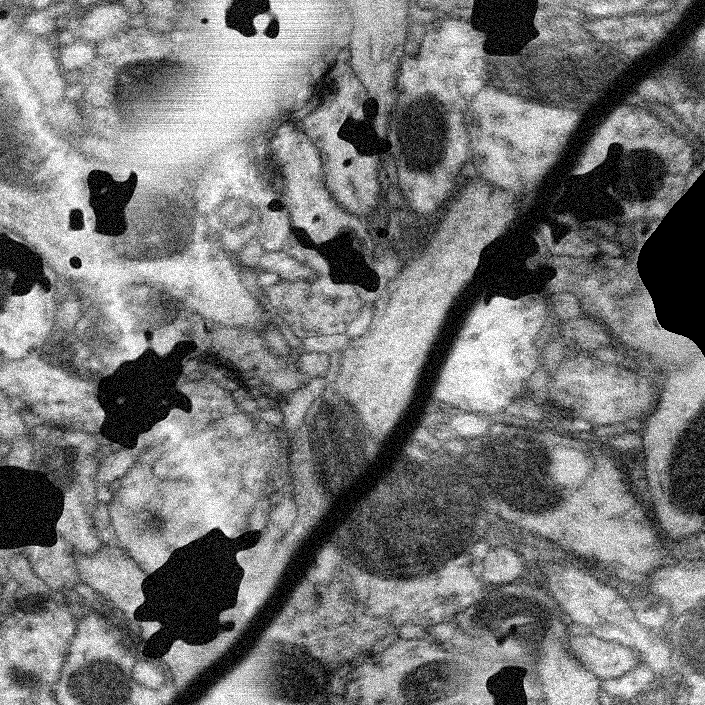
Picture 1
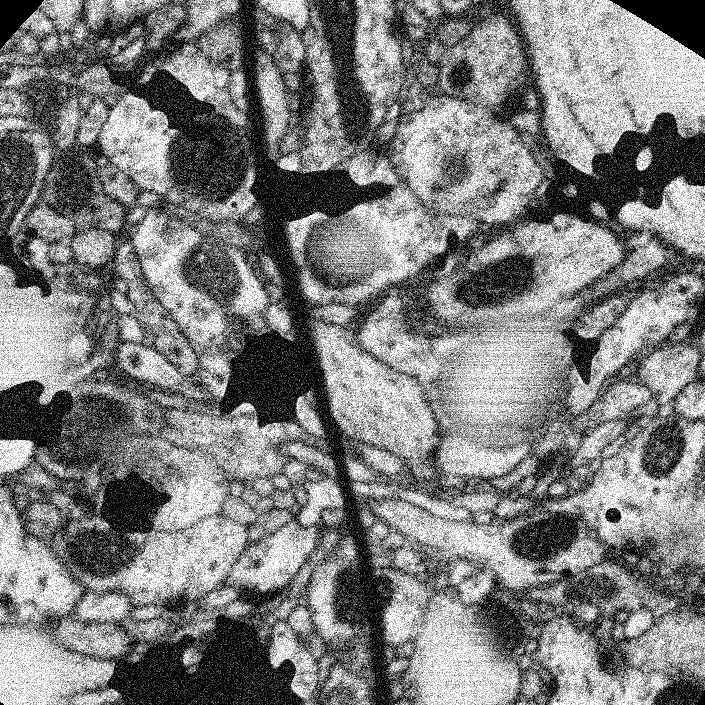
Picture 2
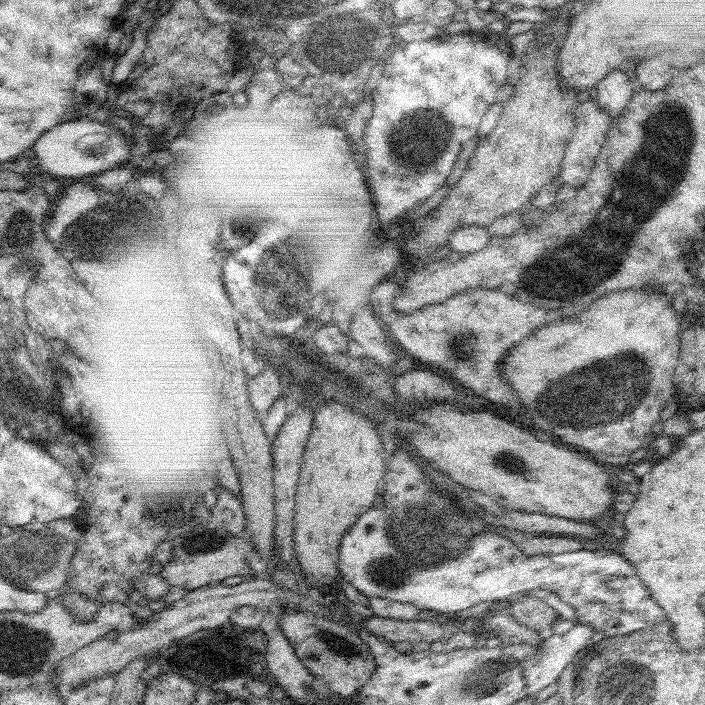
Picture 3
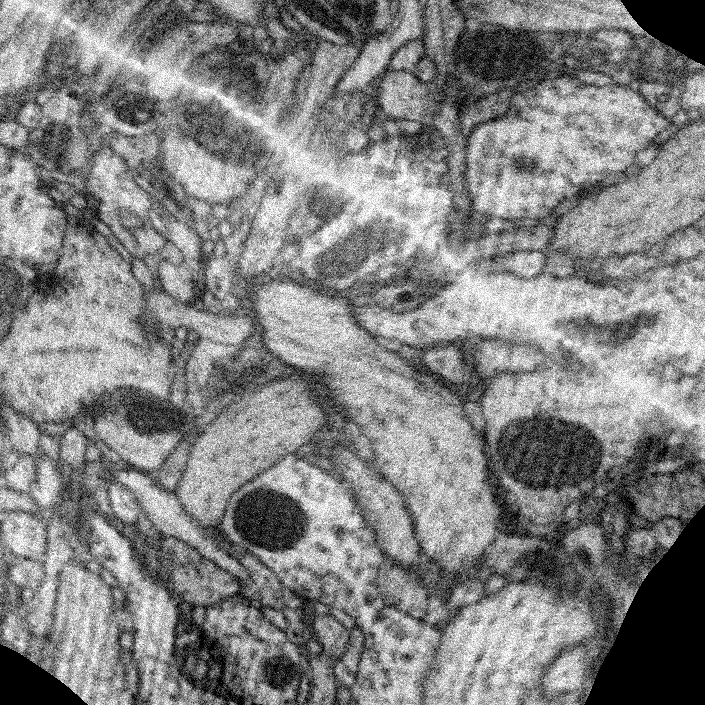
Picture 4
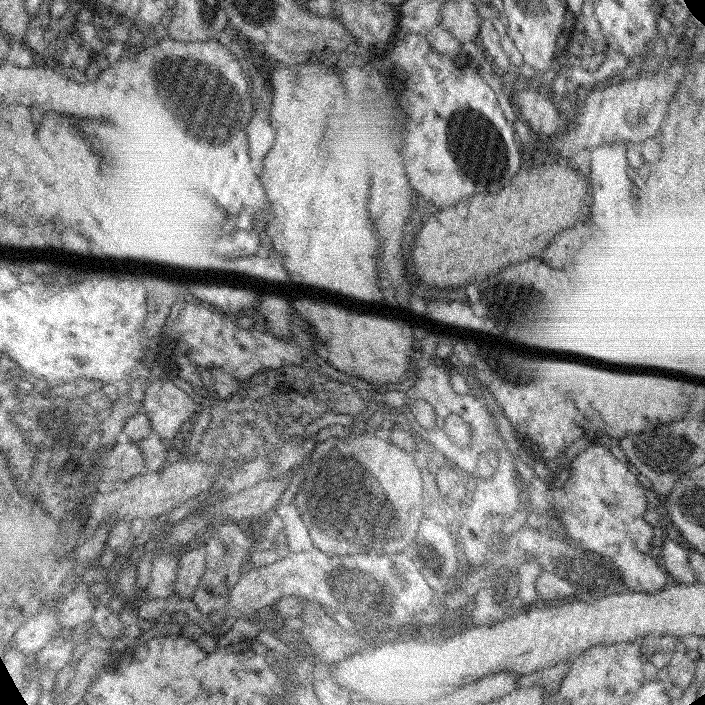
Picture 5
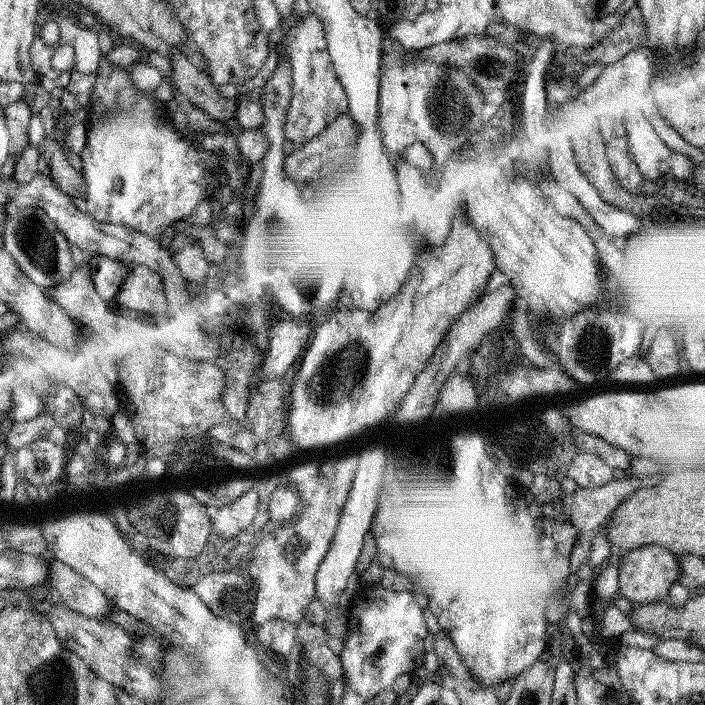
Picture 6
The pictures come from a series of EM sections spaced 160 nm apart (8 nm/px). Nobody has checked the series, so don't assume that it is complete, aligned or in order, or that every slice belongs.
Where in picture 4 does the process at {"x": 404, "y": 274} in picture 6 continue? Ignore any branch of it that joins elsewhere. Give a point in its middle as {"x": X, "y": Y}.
{"x": 704, "y": 314}

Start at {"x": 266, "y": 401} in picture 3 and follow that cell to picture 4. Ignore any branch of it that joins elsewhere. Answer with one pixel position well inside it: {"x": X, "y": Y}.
{"x": 163, "y": 313}

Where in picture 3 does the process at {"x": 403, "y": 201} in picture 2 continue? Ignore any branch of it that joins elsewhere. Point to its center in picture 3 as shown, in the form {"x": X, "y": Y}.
{"x": 458, "y": 341}

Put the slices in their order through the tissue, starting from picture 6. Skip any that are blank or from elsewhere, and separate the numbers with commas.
6, 5, 4, 3, 2, 1

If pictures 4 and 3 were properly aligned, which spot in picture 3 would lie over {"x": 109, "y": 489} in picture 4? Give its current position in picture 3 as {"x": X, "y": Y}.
{"x": 222, "y": 614}

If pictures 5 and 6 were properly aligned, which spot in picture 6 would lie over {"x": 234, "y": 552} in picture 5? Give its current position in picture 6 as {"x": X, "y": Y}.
{"x": 91, "y": 440}

